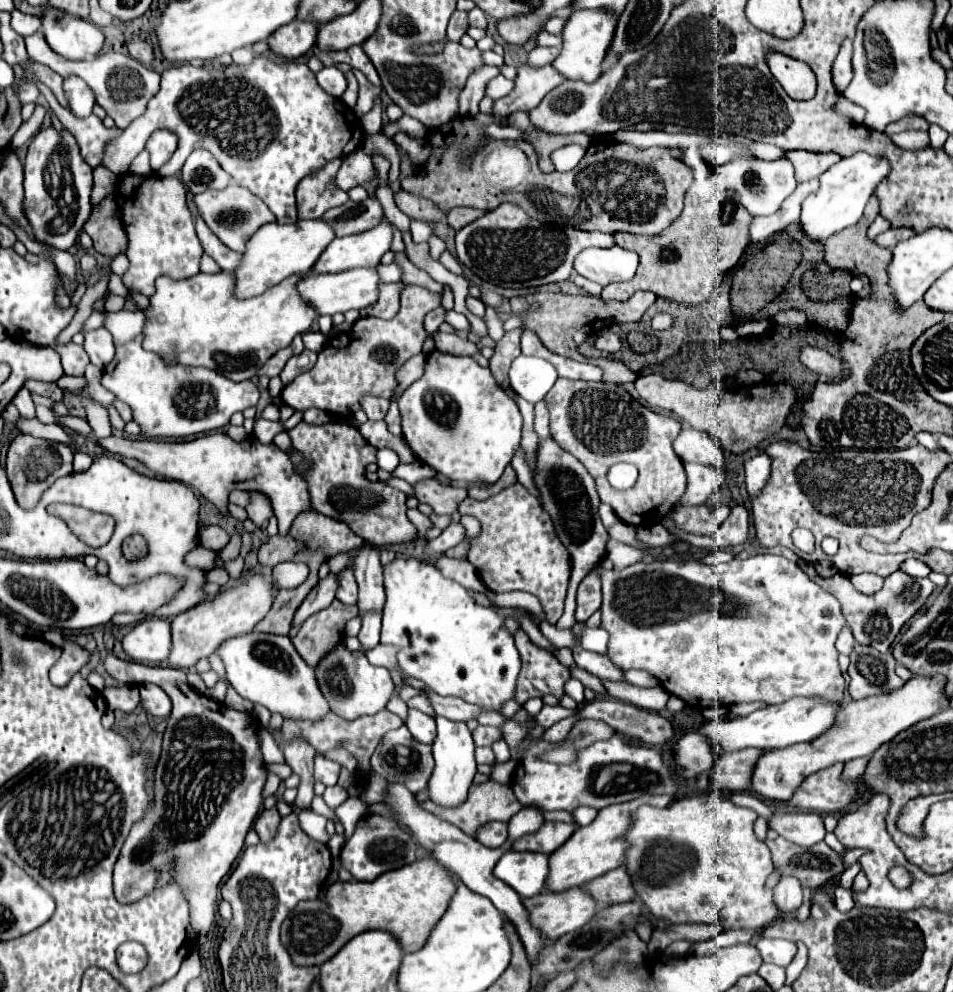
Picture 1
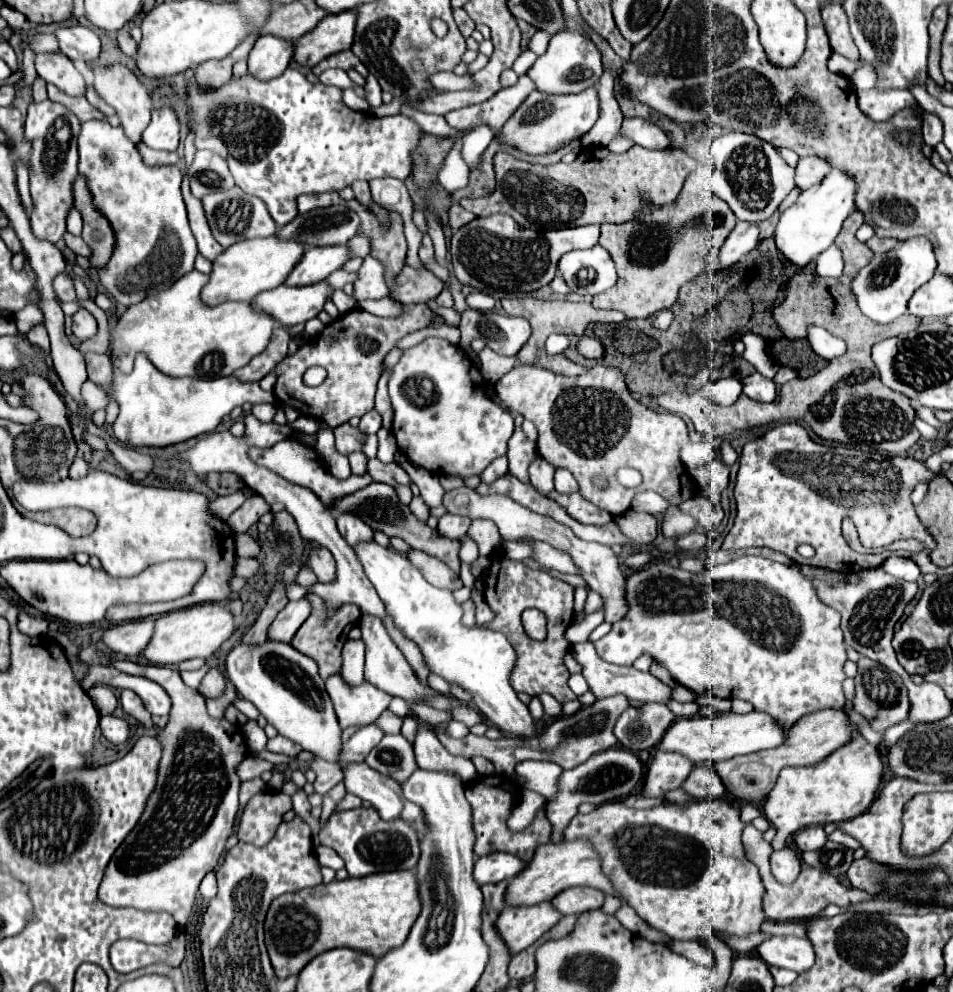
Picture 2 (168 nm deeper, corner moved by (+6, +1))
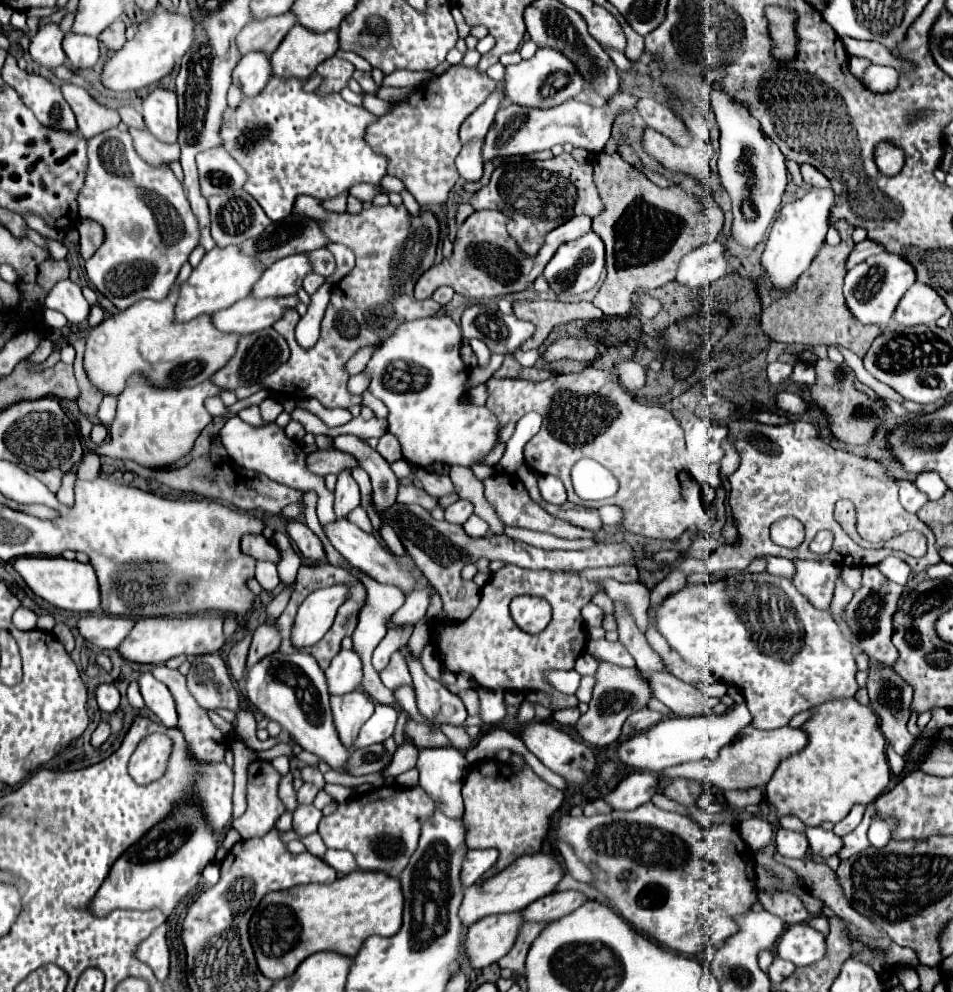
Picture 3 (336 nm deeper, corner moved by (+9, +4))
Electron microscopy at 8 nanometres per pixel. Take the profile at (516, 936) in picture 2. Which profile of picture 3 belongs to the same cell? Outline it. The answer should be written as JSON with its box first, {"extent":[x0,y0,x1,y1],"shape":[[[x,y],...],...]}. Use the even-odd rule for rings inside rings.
{"extent":[464,913,524,969],"shape":[[[522,913],[490,915],[468,927],[464,937],[464,957],[470,969],[482,969],[504,957],[524,923]]]}

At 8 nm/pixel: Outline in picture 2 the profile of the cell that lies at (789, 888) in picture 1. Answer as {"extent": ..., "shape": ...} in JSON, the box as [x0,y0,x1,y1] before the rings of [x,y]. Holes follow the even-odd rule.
{"extent":[771,846,801,884],"shape":[[[785,846],[779,852],[771,854],[771,872],[781,884],[793,884],[801,872],[799,852],[791,846]]]}

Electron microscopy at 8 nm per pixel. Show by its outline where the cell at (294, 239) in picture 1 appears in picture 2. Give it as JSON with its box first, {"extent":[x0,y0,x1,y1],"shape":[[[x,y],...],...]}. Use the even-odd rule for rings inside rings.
{"extent":[201,234,307,306],"shape":[[[277,234],[237,242],[213,262],[213,272],[209,276],[209,284],[201,292],[201,300],[209,306],[217,306],[229,300],[251,300],[259,292],[283,284],[305,250],[307,246],[299,240],[281,240]]]}

